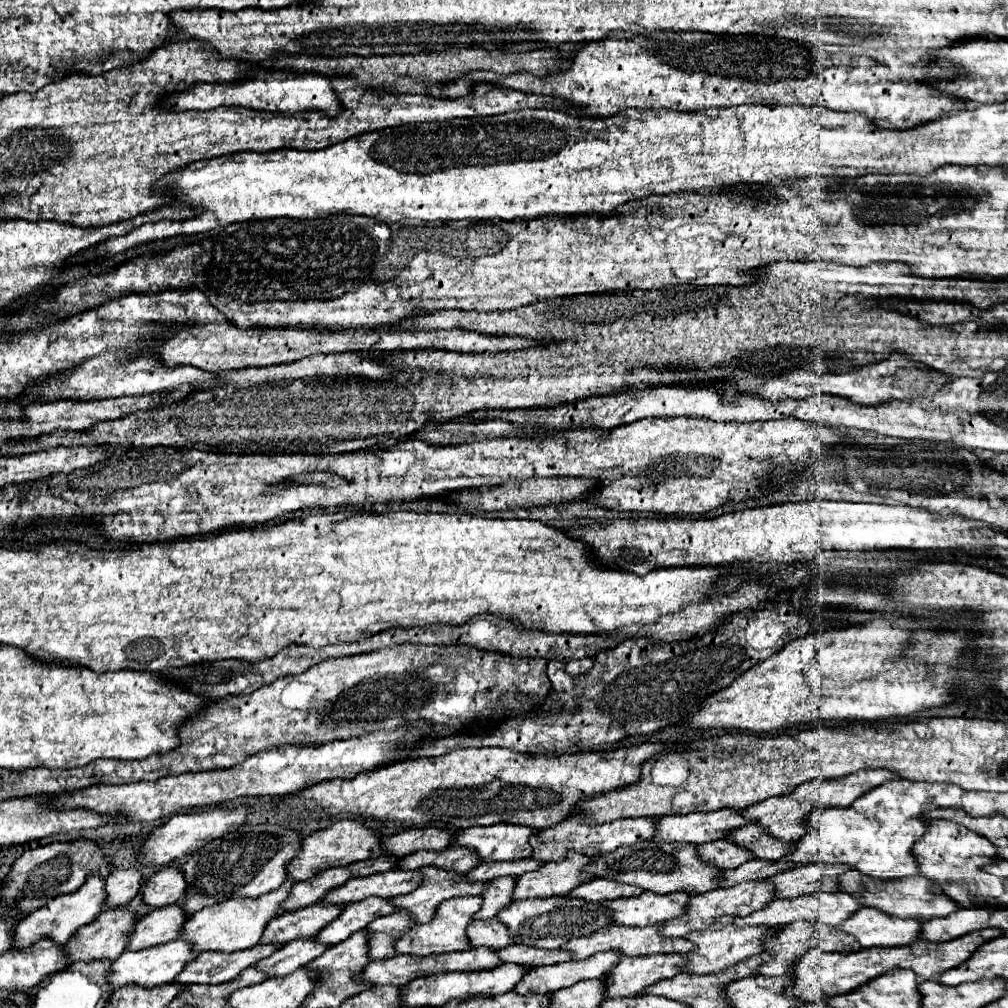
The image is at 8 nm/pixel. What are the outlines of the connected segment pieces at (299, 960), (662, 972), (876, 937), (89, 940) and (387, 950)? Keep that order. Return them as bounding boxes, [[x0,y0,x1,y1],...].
[[256,936,328,976],[606,954,688,998],[840,908,924,948],[66,906,138,962],[368,910,414,960]]

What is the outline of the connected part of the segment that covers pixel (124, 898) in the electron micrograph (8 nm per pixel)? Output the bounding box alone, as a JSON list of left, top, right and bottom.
[106,868,142,906]

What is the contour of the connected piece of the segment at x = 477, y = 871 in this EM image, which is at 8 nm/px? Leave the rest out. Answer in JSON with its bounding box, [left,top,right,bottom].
[466,858,546,882]

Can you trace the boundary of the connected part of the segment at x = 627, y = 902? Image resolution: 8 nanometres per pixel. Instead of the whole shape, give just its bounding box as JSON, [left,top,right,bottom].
[606,892,690,926]

